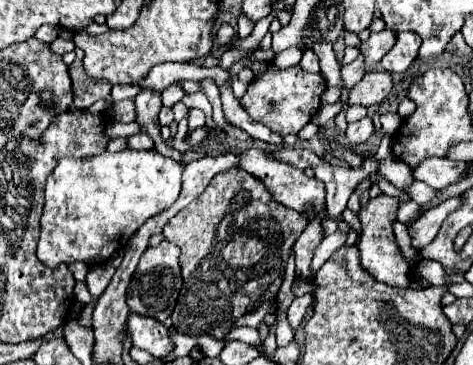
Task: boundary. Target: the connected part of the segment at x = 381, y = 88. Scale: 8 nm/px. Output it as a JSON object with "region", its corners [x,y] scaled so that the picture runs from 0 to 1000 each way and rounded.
{"region":[[[782,195],[753,227],[736,260],[736,288],[786,293],[808,282],[808,271],[829,249],[829,211],[820,195]]]}

